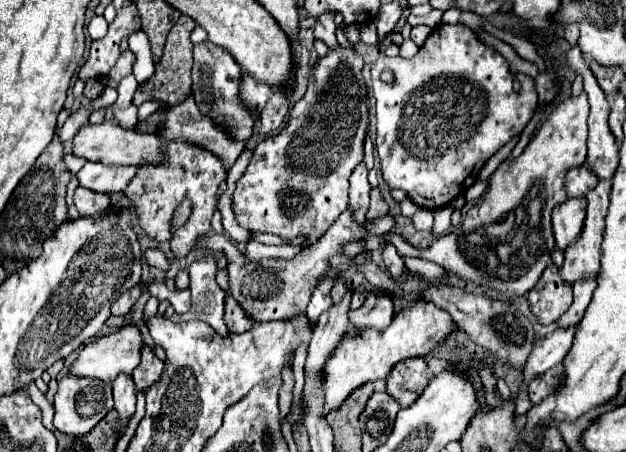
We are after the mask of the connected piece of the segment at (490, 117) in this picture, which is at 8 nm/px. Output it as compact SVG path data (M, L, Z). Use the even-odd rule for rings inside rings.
M437 25L411 59L379 57L371 77L377 99L375 145L383 179L431 211L463 195L487 159L519 135L537 109L535 81L523 73L513 75L509 61L483 45L465 25ZM383 71L393 73L393 83L381 79ZM513 79L521 81L519 93L513 91Z

